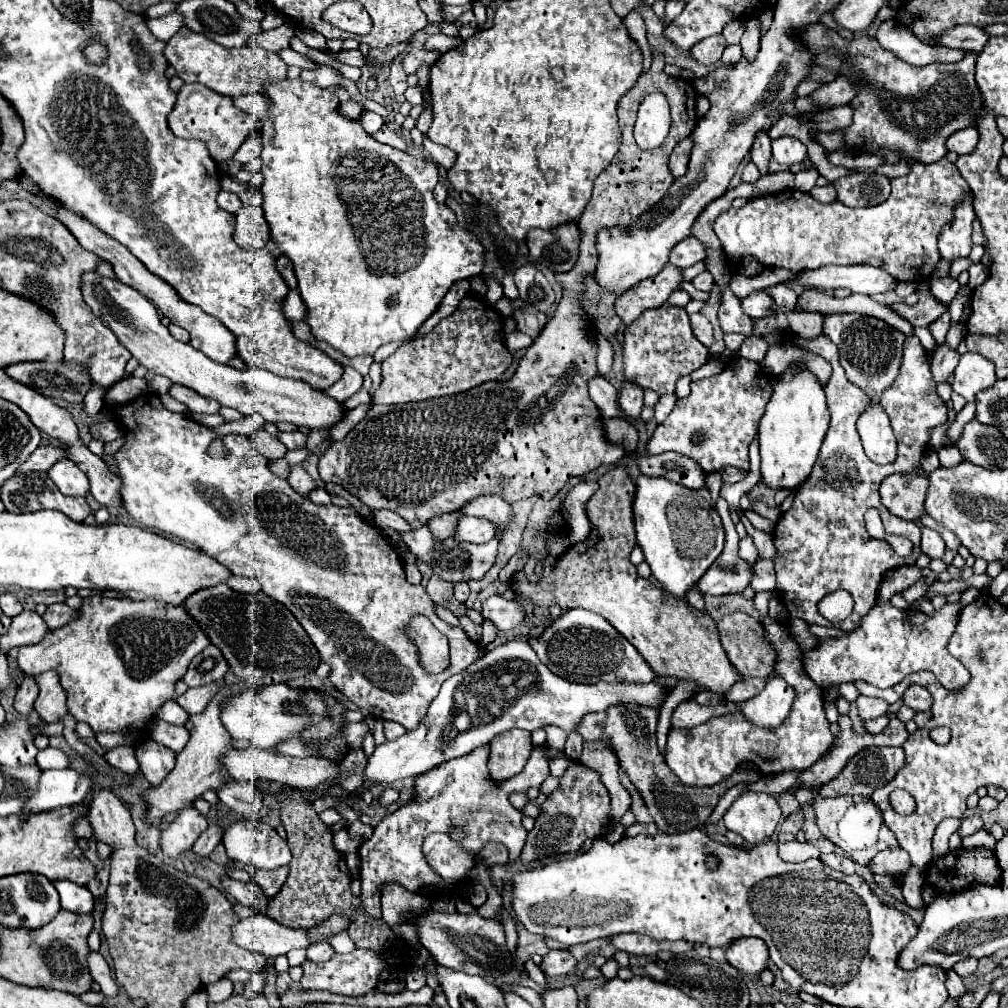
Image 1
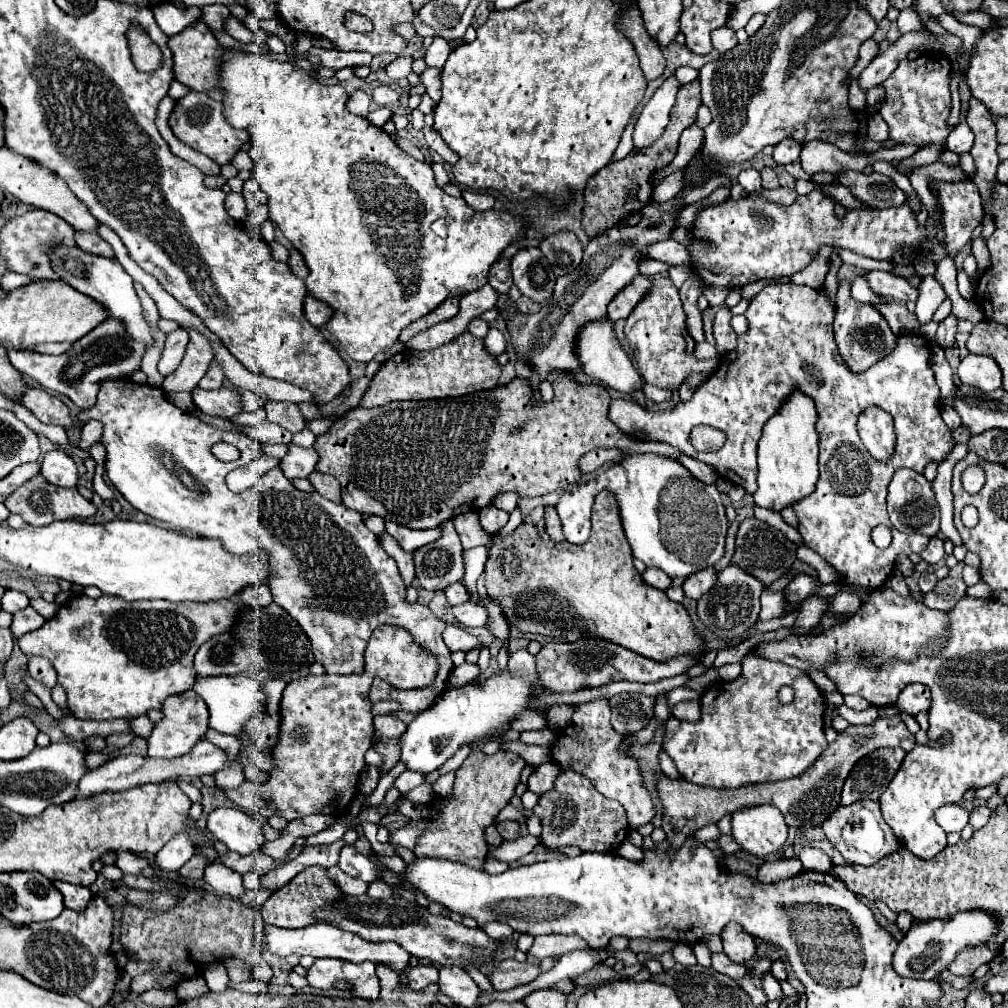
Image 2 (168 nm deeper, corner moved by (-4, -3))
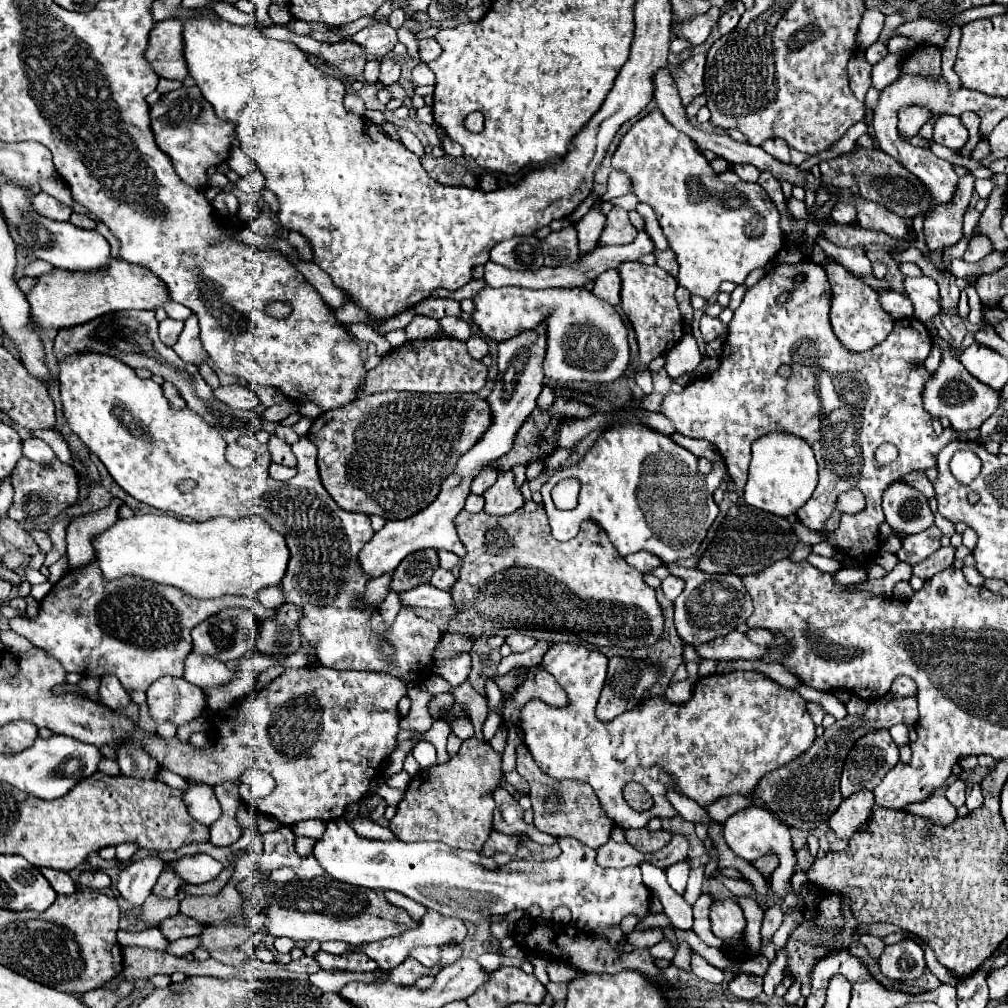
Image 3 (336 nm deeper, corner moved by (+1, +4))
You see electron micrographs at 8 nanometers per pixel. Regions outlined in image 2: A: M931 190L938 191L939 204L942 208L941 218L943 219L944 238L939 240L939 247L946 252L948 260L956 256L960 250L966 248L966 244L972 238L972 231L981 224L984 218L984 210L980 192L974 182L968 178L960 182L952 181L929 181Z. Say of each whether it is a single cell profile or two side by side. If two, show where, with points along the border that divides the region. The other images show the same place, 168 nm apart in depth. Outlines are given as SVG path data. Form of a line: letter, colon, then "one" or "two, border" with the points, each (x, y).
A: one

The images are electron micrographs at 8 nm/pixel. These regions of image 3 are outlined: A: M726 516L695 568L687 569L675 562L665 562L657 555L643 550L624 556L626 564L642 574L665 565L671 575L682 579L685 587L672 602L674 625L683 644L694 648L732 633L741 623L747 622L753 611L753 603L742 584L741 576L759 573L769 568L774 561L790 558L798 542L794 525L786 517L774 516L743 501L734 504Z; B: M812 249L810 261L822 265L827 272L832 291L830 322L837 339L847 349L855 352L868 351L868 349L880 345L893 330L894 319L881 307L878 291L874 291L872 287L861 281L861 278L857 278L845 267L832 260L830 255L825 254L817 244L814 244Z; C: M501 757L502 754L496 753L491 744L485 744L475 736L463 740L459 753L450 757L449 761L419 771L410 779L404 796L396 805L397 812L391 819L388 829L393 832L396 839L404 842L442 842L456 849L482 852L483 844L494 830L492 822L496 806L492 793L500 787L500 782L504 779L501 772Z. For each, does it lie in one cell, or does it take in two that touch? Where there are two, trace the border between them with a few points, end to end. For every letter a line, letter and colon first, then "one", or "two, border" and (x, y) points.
A: two, border (693, 568), (702, 572), (734, 573), (740, 576)
B: one
C: one

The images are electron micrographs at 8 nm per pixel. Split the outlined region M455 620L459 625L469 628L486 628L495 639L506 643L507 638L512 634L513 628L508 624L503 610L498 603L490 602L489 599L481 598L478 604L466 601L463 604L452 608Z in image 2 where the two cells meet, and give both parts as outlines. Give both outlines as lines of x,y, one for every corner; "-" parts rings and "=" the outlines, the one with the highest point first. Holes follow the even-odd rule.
480,597
480,602
478,602
478,604
482,604
490,614
490,620
488,620
486,629
495,637
495,639
500,639
503,644
506,643
508,636
512,634
513,628
508,624
508,620
505,617
506,615
501,607
498,603
490,602
487,597
=
466,601
463,604
454,606
452,610
459,625
469,628
478,628
479,626
486,628
488,626
490,614
482,604
472,604
470,601

